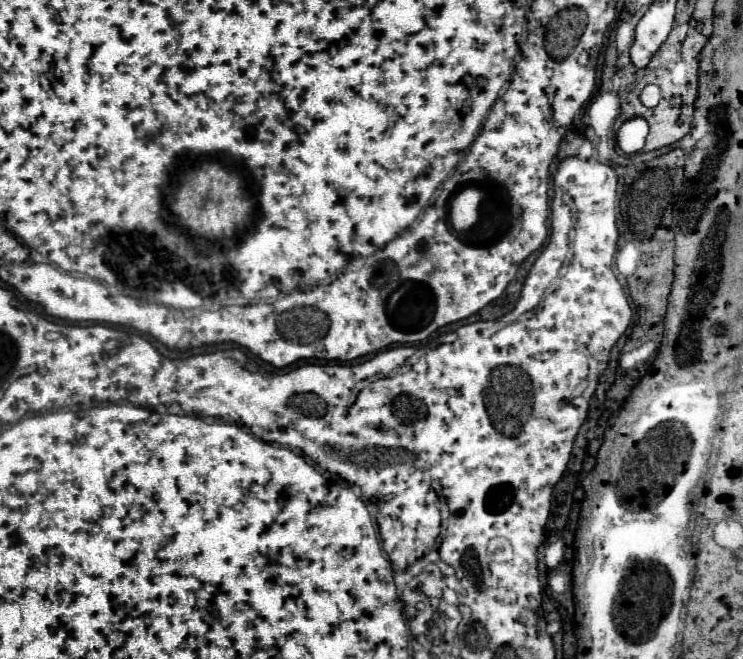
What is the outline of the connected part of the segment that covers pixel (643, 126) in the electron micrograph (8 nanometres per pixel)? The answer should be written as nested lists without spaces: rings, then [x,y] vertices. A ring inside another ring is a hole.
[[[636,116],[632,120],[626,120],[620,126],[620,130],[616,134],[616,140],[618,140],[618,146],[620,146],[622,152],[636,154],[644,148],[646,136],[648,136],[648,122],[646,122],[646,118]]]

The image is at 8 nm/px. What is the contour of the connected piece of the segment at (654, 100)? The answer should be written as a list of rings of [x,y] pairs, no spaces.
[[[646,86],[644,90],[642,90],[642,94],[640,94],[640,100],[644,102],[644,106],[648,106],[648,108],[654,108],[656,104],[658,104],[658,100],[660,100],[660,88],[658,86]]]

